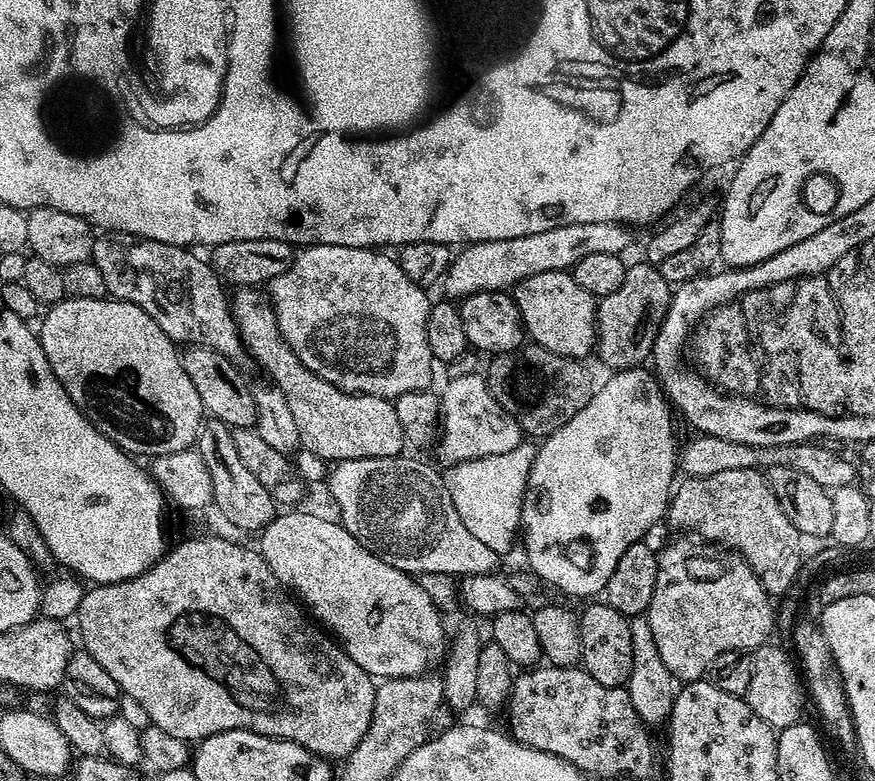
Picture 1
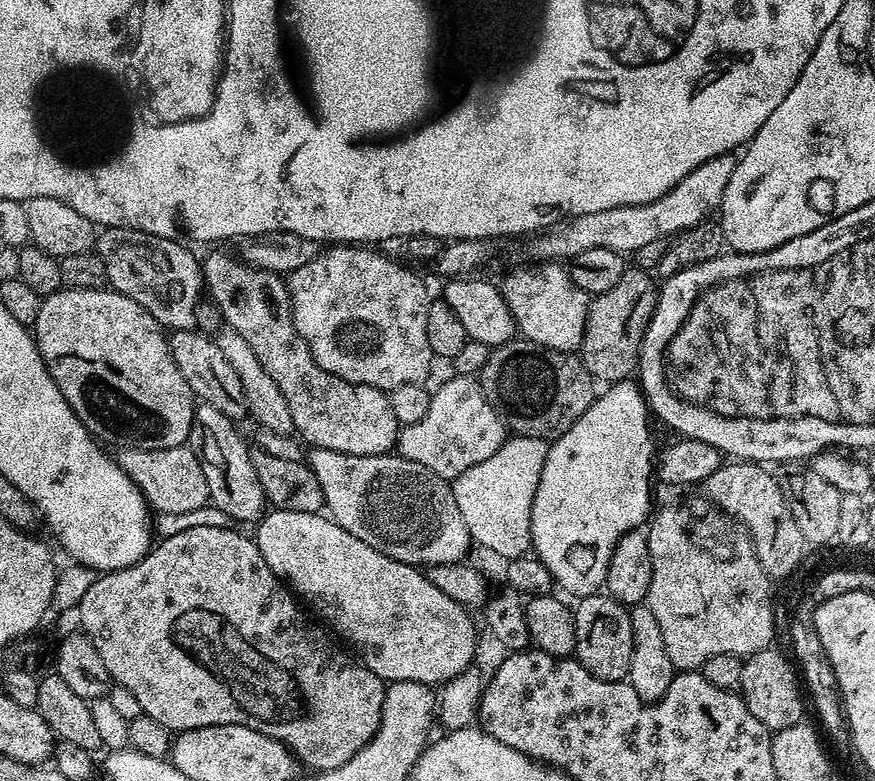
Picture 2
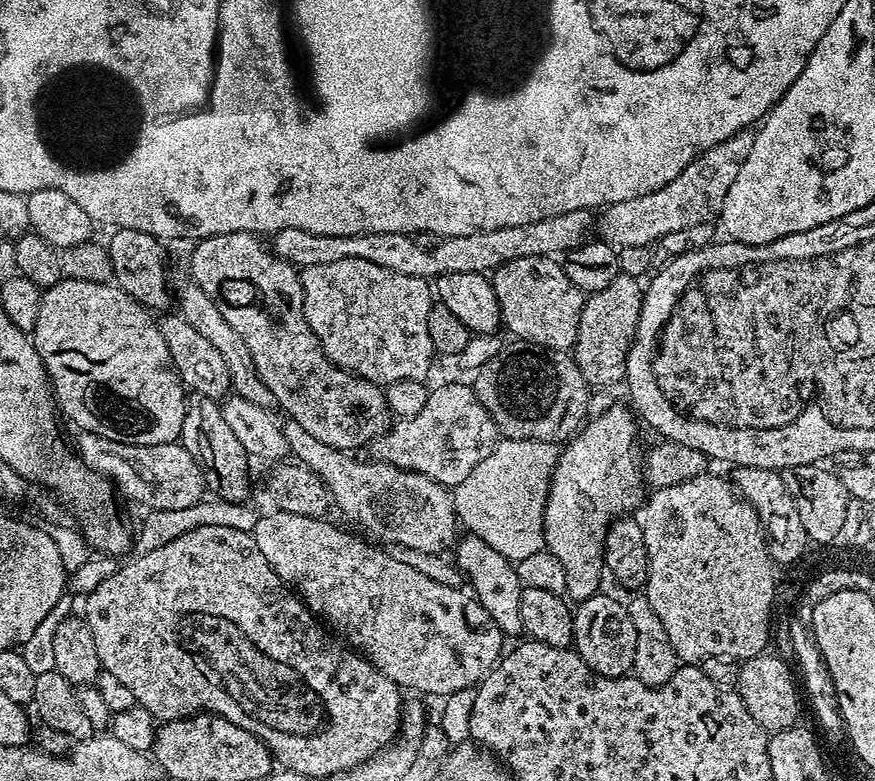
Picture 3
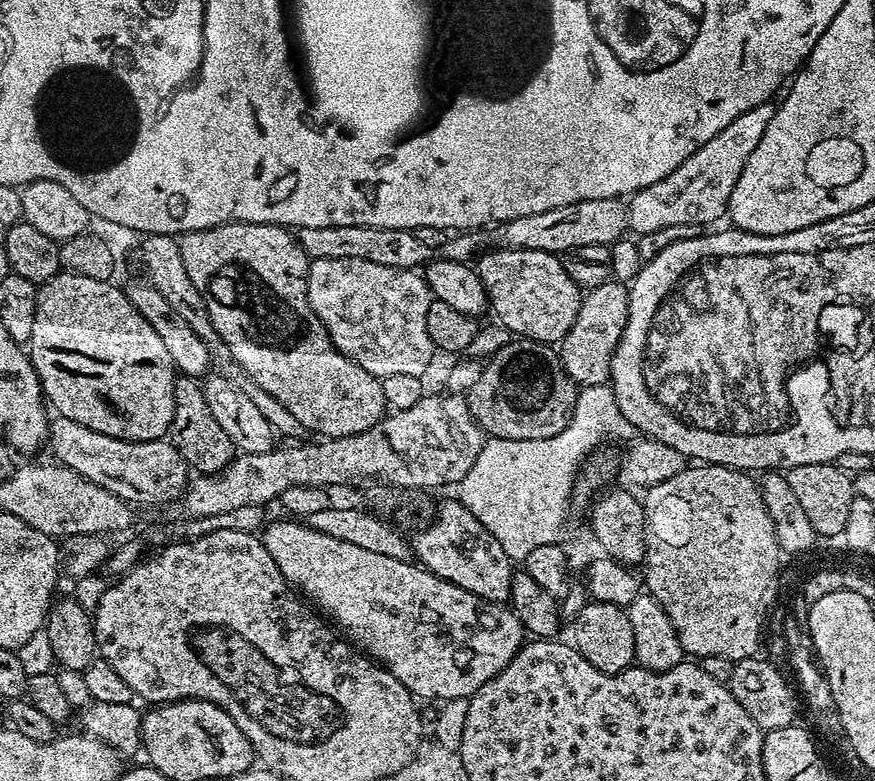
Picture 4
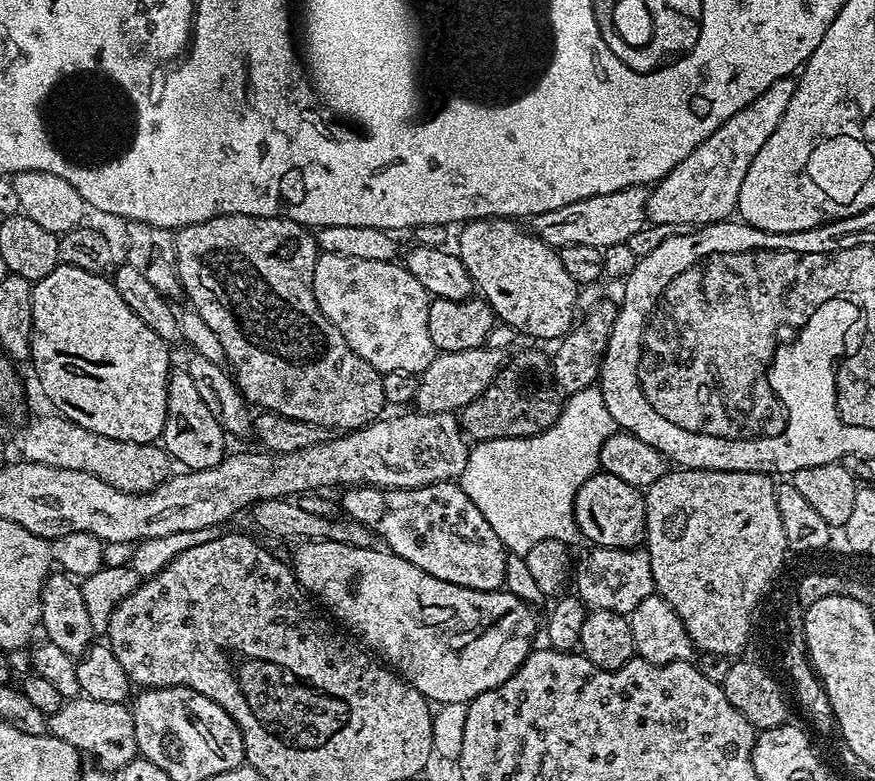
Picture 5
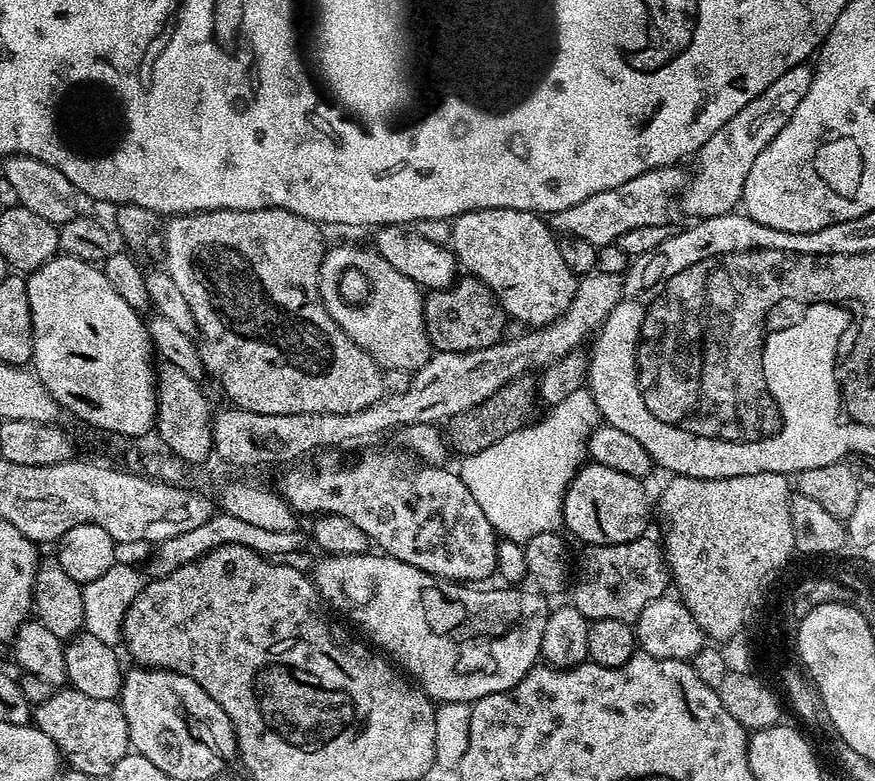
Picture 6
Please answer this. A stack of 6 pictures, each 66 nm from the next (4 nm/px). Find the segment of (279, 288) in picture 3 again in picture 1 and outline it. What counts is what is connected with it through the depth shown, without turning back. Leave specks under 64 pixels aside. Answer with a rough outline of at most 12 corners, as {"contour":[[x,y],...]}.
{"contour":[[256,288],[230,300],[247,355],[325,462],[405,451],[393,401],[306,370]]}

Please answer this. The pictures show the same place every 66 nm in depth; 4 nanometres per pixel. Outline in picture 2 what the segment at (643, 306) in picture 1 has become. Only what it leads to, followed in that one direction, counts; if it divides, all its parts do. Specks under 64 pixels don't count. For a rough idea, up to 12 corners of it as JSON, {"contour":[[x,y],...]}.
{"contour":[[627,267],[591,297],[580,357],[595,381],[629,379],[658,288]]}

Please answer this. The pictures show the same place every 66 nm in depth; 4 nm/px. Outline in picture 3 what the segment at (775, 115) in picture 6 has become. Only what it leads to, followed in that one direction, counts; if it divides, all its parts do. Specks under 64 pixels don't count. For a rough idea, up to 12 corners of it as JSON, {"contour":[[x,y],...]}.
{"contour":[[752,130],[695,156],[666,186],[607,205],[617,249],[715,221],[754,147]]}

